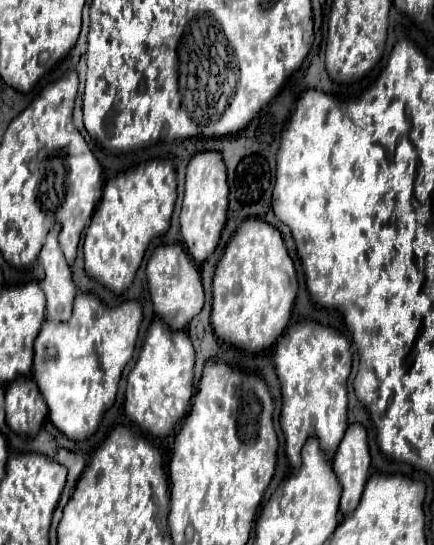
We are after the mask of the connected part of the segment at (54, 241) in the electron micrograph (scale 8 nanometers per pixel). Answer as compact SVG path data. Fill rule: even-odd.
M57 227L47 235L47 241L41 249L39 263L45 269L45 279L41 289L47 295L47 317L53 321L69 321L73 299L77 295L77 287L71 279L71 269L63 257Z

